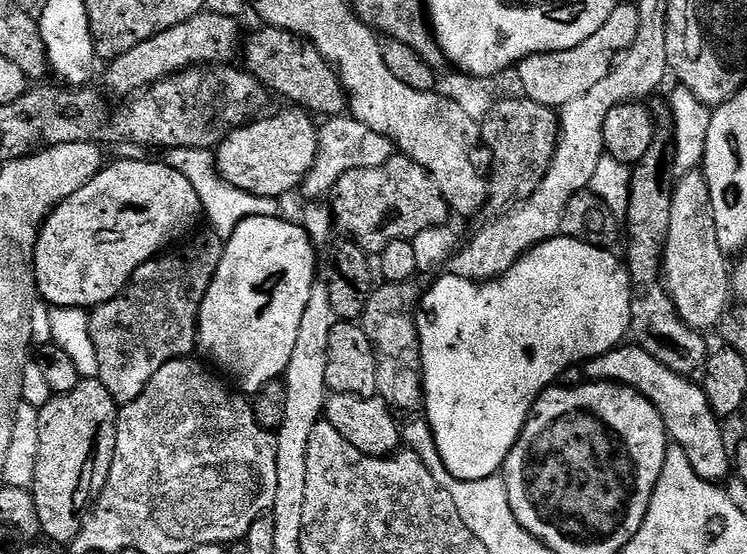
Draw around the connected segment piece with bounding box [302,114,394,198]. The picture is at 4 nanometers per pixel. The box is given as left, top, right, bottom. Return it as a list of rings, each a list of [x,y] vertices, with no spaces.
[[[341,114],[325,119],[319,125],[316,133],[316,157],[314,158],[311,170],[308,171],[307,176],[304,178],[302,192],[312,196],[308,198],[322,198],[320,197],[322,195],[325,197],[331,191],[333,185],[338,182],[338,178],[342,178],[342,174],[346,174],[350,170],[366,170],[374,166],[382,166],[387,160],[391,160],[393,155],[394,145],[391,140],[370,130],[362,122],[352,119],[351,115]]]

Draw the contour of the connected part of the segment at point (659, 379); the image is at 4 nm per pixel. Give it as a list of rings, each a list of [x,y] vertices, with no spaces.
[[[625,342],[604,356],[594,357],[583,365],[583,369],[589,381],[624,384],[643,394],[658,410],[669,441],[690,458],[690,466],[694,466],[694,474],[698,474],[701,481],[721,482],[730,476],[730,448],[724,445],[721,421],[695,379],[679,376],[674,370],[662,366],[658,358],[650,358],[650,354],[634,342]]]

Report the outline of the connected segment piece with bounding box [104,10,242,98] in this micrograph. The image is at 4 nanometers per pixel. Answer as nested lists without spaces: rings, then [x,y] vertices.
[[[202,10],[194,18],[182,22],[178,26],[170,26],[170,30],[162,30],[162,34],[154,34],[154,38],[146,38],[146,42],[138,42],[134,50],[126,50],[117,60],[107,65],[108,73],[104,76],[104,84],[119,98],[131,98],[137,92],[144,91],[149,84],[156,84],[168,76],[193,66],[211,66],[228,64],[237,59],[238,49],[242,44],[242,35],[237,17],[223,16]]]

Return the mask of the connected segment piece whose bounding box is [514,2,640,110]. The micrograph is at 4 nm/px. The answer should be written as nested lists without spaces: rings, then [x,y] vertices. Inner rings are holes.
[[[622,2],[606,18],[606,24],[595,34],[590,34],[586,42],[574,46],[570,50],[558,50],[557,52],[547,52],[546,54],[534,54],[527,56],[515,65],[516,80],[520,83],[520,88],[525,97],[542,106],[559,110],[574,102],[574,98],[582,98],[586,90],[598,86],[602,78],[612,69],[618,54],[624,53],[628,47],[636,40],[638,26],[640,25],[640,9],[635,3],[628,4]]]

